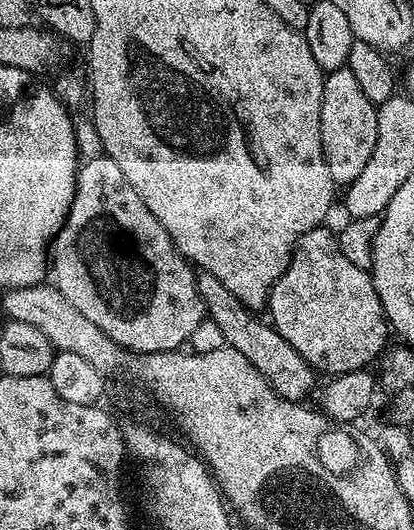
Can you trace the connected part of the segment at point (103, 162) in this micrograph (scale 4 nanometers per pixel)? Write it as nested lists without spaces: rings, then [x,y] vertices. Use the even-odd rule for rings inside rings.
[[[105,156],[88,159],[79,165],[70,211],[55,234],[48,254],[48,274],[52,285],[83,316],[88,316],[100,332],[136,354],[185,347],[192,332],[196,332],[207,317],[206,305],[198,291],[195,267],[176,249],[160,220],[148,212],[148,204],[136,196],[136,188],[132,188],[124,172],[120,172],[120,164]]]

